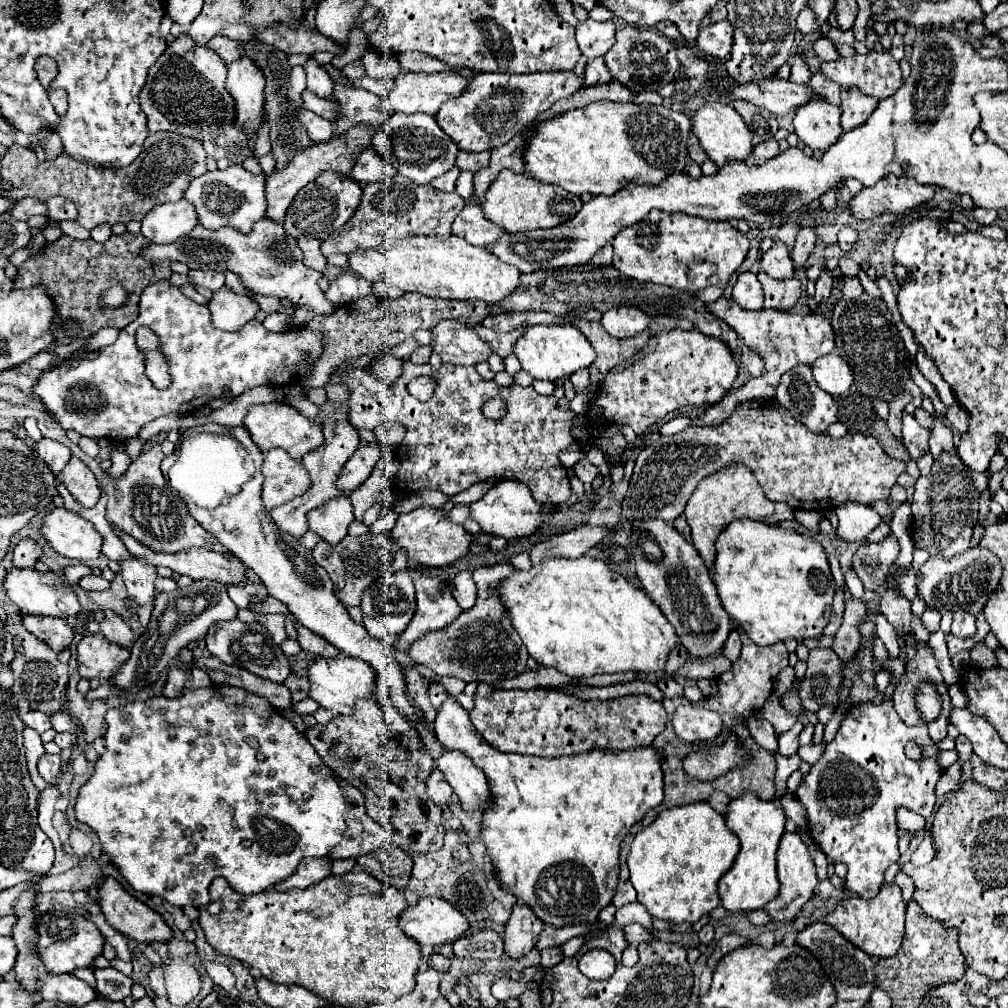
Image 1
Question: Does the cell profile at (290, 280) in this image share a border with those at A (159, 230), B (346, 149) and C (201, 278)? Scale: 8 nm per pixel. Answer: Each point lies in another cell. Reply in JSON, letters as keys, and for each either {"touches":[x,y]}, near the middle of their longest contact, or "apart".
{"A":{"touches":[174,240]},"B":{"touches":[273,219]},"C":{"touches":[207,270]}}

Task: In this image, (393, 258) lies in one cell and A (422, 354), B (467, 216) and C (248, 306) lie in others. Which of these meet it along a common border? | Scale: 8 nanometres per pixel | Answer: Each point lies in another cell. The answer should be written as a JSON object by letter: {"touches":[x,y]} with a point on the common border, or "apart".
{"A":"apart","B":{"touches":[467,241]},"C":"apart"}

